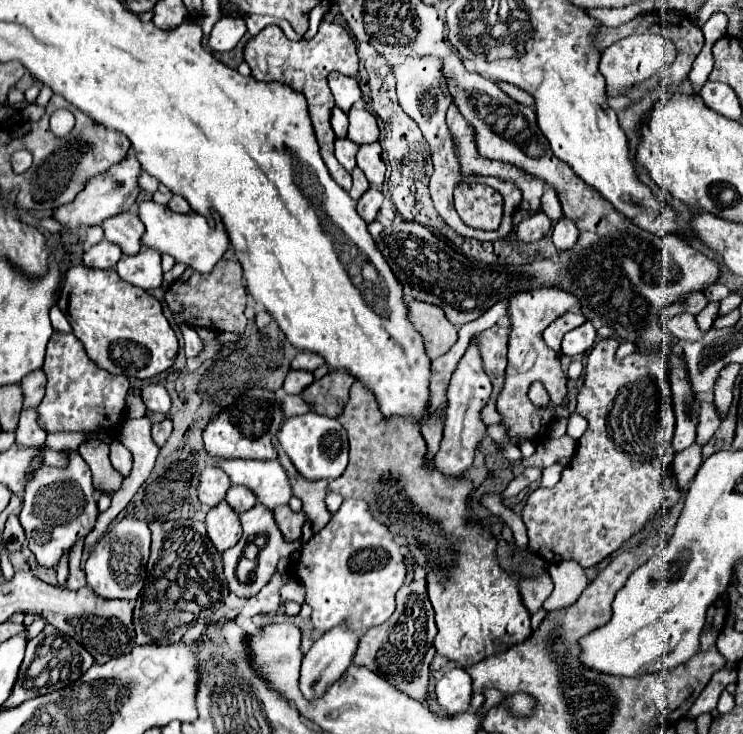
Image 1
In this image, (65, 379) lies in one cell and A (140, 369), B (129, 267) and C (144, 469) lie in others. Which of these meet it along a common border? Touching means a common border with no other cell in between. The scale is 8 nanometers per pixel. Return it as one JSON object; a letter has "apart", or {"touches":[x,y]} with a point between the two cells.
{"A":{"touches":[94,361]},"B":"apart","C":{"touches":[119,423]}}

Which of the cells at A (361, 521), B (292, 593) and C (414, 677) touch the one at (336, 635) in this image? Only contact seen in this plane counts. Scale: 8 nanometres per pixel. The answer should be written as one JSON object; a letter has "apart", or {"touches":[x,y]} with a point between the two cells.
{"A":{"touches":[346,625]},"B":"apart","C":{"touches":[357,647]}}

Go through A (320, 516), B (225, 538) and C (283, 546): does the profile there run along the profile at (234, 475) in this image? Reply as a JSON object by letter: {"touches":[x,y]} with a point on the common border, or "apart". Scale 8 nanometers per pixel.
{"A":{"touches":[286,475]},"B":"apart","C":{"touches":[265,506]}}

